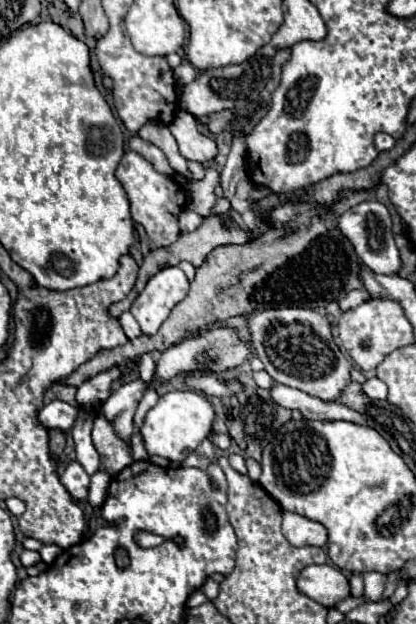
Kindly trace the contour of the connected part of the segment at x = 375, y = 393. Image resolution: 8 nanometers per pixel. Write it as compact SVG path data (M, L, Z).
M369 377L369 379L361 385L361 389L363 389L363 393L365 393L367 397L371 397L371 399L387 399L387 385L385 385L381 379L377 379L377 377Z

